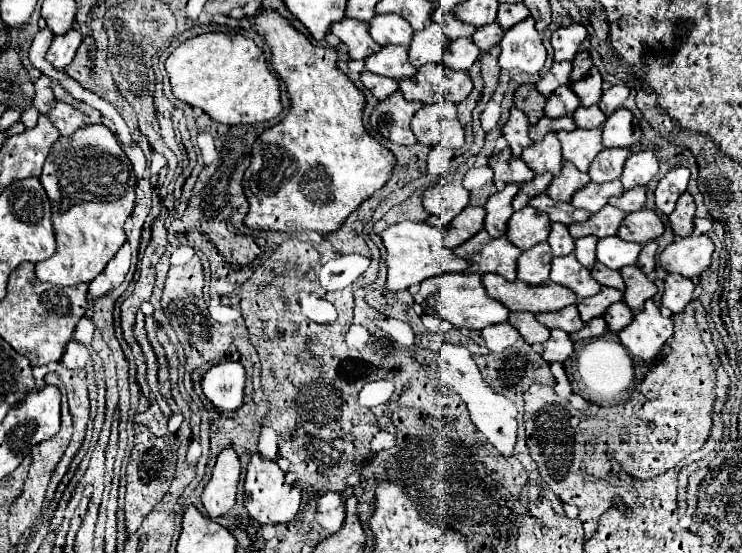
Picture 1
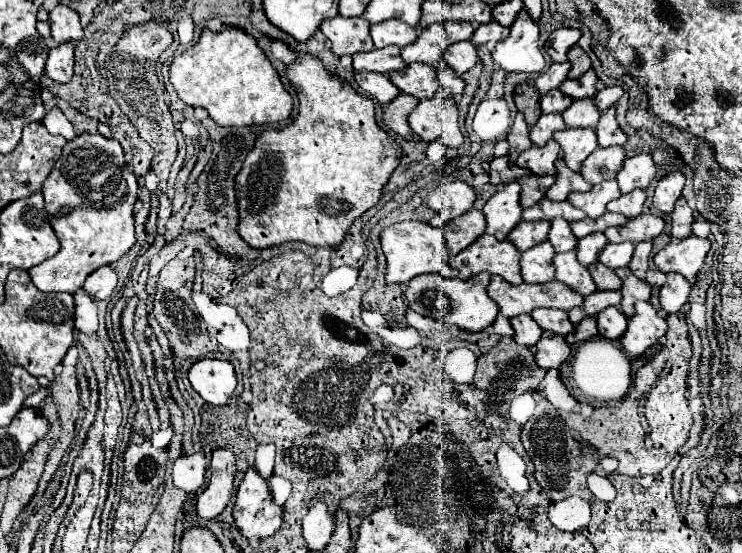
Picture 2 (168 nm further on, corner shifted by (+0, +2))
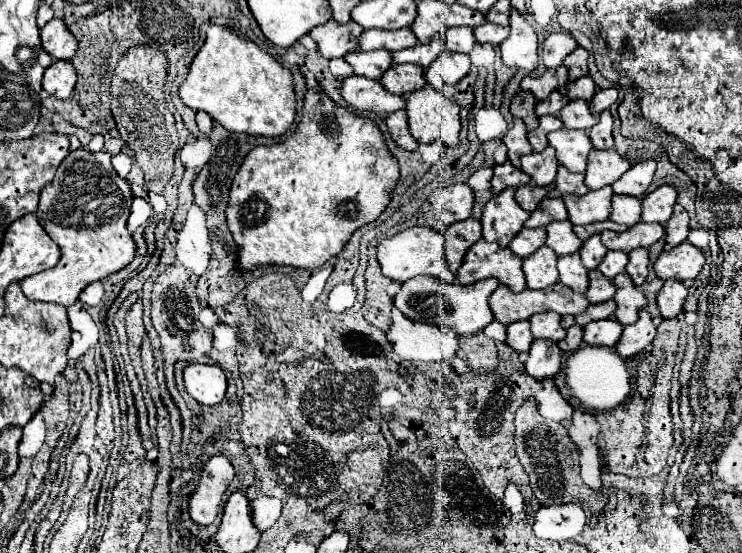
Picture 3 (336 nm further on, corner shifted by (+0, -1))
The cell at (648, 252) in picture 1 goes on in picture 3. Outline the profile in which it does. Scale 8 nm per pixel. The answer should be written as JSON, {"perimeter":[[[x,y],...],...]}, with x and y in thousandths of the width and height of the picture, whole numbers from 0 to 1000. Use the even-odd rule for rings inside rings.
{"perimeter":[[[871,448],[849,456],[849,474],[844,481],[844,492],[849,495],[849,503],[854,506],[860,521],[871,510],[871,499],[873,499],[873,452]]]}

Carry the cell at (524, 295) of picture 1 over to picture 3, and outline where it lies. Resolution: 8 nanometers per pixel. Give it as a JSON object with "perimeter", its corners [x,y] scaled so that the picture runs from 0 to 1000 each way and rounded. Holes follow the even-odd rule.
{"perimeter":[[[749,510],[730,524],[704,524],[693,532],[685,524],[685,517],[671,517],[666,532],[660,535],[660,557],[666,564],[666,575],[679,586],[690,586],[698,579],[712,579],[722,564],[749,564],[755,571],[760,568],[782,568],[792,557],[792,539],[787,532],[776,532],[765,517]]]}

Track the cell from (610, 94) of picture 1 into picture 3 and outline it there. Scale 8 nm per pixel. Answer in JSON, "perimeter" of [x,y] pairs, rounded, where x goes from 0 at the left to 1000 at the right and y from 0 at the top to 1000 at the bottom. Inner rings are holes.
{"perimeter":[[[830,159],[806,163],[806,166],[801,170],[801,177],[795,181],[795,203],[798,203],[801,210],[806,210],[809,203],[819,199],[830,181],[833,181],[833,163],[830,163]]]}

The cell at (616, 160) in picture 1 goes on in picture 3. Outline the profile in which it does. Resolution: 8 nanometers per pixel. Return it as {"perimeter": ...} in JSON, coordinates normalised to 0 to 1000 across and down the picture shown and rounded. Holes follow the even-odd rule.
{"perimeter":[[[798,271],[790,300],[790,336],[795,344],[806,344],[811,336],[827,333],[846,304],[849,293],[830,271]]]}

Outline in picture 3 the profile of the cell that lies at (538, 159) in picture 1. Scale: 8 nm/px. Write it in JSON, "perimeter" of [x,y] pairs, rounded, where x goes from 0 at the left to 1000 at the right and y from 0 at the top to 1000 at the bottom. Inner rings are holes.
{"perimeter":[[[736,264],[730,275],[714,275],[701,286],[704,307],[725,333],[725,336],[739,336],[752,307],[752,289],[744,271],[744,264]]]}

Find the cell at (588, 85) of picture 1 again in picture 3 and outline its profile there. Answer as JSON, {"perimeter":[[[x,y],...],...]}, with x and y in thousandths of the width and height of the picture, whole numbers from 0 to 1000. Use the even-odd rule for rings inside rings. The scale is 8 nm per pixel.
{"perimeter":[[[787,137],[787,141],[779,141],[774,148],[765,148],[763,156],[755,159],[755,166],[760,174],[765,174],[768,181],[776,181],[776,177],[787,177],[787,181],[795,181],[798,170],[801,170],[801,145],[795,137]]]}

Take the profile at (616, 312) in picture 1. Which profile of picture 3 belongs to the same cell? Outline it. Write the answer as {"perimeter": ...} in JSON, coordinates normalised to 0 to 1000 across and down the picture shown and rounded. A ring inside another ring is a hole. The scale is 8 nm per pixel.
{"perimeter":[[[827,575],[803,579],[787,590],[787,618],[798,626],[830,626],[838,608],[838,597],[841,590]]]}

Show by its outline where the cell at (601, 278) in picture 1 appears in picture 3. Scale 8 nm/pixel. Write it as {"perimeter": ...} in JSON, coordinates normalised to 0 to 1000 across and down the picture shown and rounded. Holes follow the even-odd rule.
{"perimeter":[[[795,488],[792,503],[795,503],[795,521],[790,528],[790,539],[795,542],[795,550],[809,550],[827,539],[830,532],[827,510],[814,495],[809,495],[809,488]]]}

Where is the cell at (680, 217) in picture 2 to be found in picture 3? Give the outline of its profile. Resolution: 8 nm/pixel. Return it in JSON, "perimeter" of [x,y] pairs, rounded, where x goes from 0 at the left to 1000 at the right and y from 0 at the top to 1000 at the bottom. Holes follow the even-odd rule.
{"perimeter":[[[908,369],[908,387],[906,394],[898,401],[898,441],[903,445],[914,445],[927,430],[930,409],[927,409],[927,383],[916,373]]]}

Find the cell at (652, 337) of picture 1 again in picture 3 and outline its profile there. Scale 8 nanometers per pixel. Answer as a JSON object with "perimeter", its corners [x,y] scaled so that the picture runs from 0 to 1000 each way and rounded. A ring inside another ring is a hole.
{"perimeter":[[[863,561],[860,582],[857,586],[849,586],[849,590],[841,590],[841,604],[833,615],[833,622],[830,622],[830,637],[838,647],[857,644],[857,640],[868,637],[881,618],[884,604],[887,604],[887,597],[879,586],[876,568],[871,561]]]}

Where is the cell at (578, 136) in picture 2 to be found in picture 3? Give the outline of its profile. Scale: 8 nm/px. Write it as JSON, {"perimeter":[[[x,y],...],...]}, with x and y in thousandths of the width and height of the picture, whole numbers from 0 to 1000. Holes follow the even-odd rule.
{"perimeter":[[[755,231],[755,235],[739,242],[739,257],[747,264],[749,286],[757,300],[763,300],[771,311],[790,307],[792,275],[801,268],[790,235]]]}

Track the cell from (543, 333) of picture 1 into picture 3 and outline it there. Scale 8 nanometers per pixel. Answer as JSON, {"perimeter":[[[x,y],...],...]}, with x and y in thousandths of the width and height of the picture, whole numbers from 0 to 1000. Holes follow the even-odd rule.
{"perimeter":[[[701,579],[685,590],[685,626],[690,626],[695,637],[712,637],[714,622],[717,622],[720,608],[714,600],[714,582],[712,579]]]}

